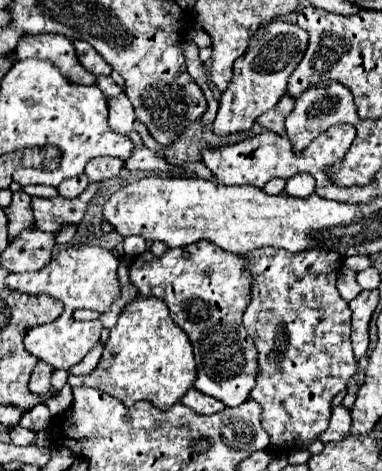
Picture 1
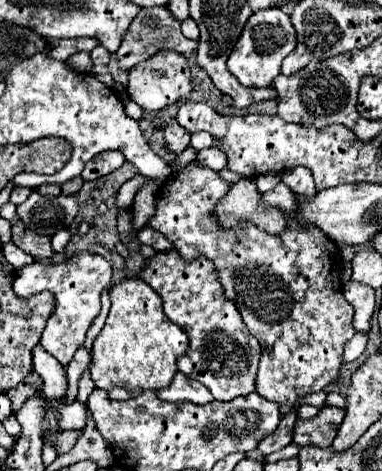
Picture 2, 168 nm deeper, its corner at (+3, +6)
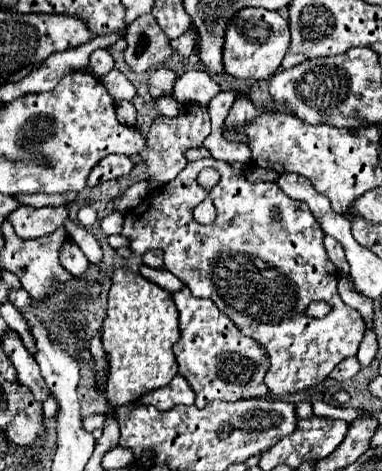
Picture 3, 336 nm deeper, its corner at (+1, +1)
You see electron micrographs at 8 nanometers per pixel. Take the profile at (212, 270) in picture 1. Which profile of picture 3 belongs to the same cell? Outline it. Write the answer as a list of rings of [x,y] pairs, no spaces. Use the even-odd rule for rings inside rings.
[[[187,285],[171,293],[179,311],[181,339],[173,345],[173,353],[179,363],[179,375],[183,375],[195,391],[197,407],[205,407],[209,401],[239,401],[247,397],[265,397],[269,391],[263,385],[263,377],[269,369],[269,357],[261,343],[245,337],[239,327],[223,315],[211,299],[197,299]]]

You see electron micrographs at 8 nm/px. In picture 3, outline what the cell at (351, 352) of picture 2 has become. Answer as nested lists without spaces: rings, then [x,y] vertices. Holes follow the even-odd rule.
[[[347,357],[333,369],[333,373],[329,377],[337,379],[337,381],[345,381],[345,379],[351,379],[359,369],[361,369],[361,363],[357,361],[357,357]]]

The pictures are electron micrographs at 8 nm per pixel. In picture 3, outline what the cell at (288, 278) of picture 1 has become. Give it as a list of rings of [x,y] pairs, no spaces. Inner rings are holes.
[[[213,157],[187,163],[187,167],[163,189],[149,193],[135,209],[125,213],[125,227],[121,231],[131,239],[131,251],[143,255],[149,249],[163,249],[165,267],[177,275],[195,297],[211,299],[239,329],[243,335],[257,339],[271,361],[265,375],[265,385],[273,397],[285,393],[299,393],[313,385],[319,385],[329,377],[339,361],[349,355],[357,355],[359,343],[363,339],[365,321],[359,311],[345,305],[337,293],[337,269],[331,263],[319,223],[311,215],[307,203],[291,199],[279,191],[277,183],[249,183],[245,177],[233,175],[229,163],[217,161]],[[213,167],[219,171],[221,179],[209,191],[197,183],[201,169]],[[205,197],[213,199],[217,219],[211,225],[199,225],[193,219],[193,209]],[[325,301],[331,311],[323,319],[313,319],[305,313],[309,303]]]

